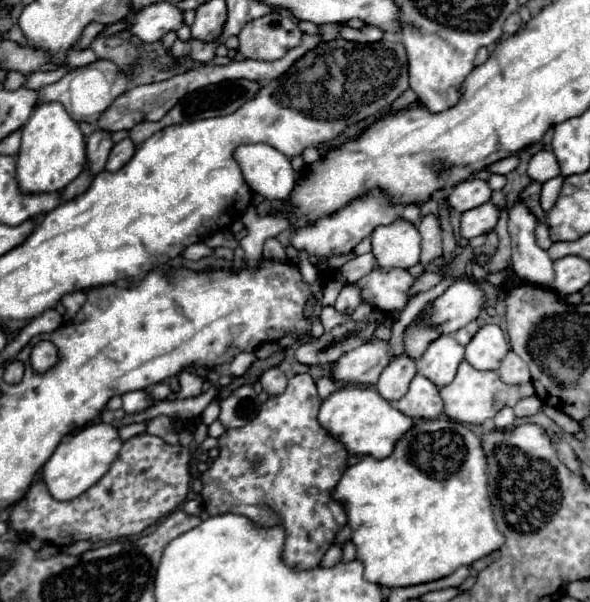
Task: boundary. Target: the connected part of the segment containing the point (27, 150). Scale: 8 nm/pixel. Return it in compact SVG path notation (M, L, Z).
M59 102L39 104L27 124L23 126L21 152L17 156L17 182L25 194L63 190L71 180L79 176L87 162L85 138L79 124L67 114Z

